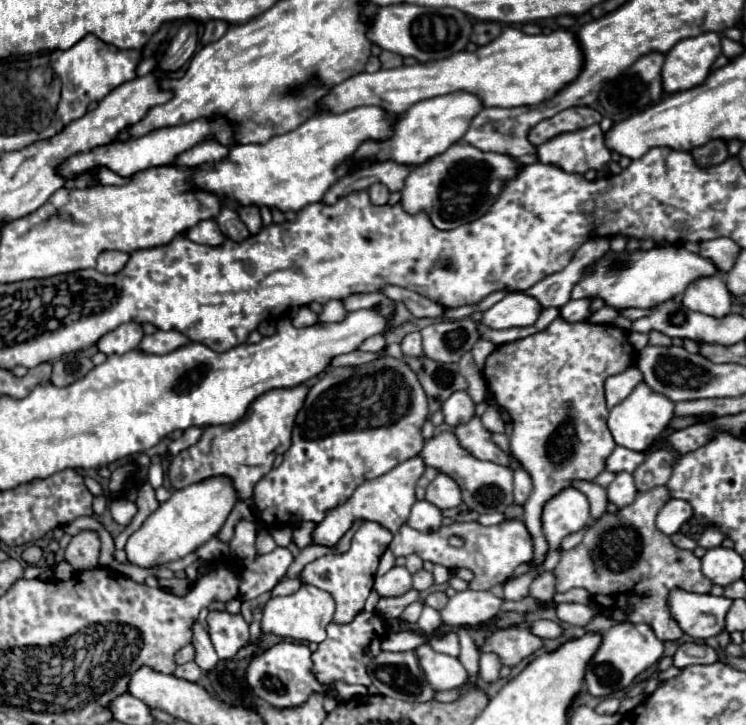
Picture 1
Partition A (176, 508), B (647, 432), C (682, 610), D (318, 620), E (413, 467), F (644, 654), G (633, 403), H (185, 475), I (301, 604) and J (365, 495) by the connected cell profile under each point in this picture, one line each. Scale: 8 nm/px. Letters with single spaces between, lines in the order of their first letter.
A
B G
C
D I
E J
F
H

